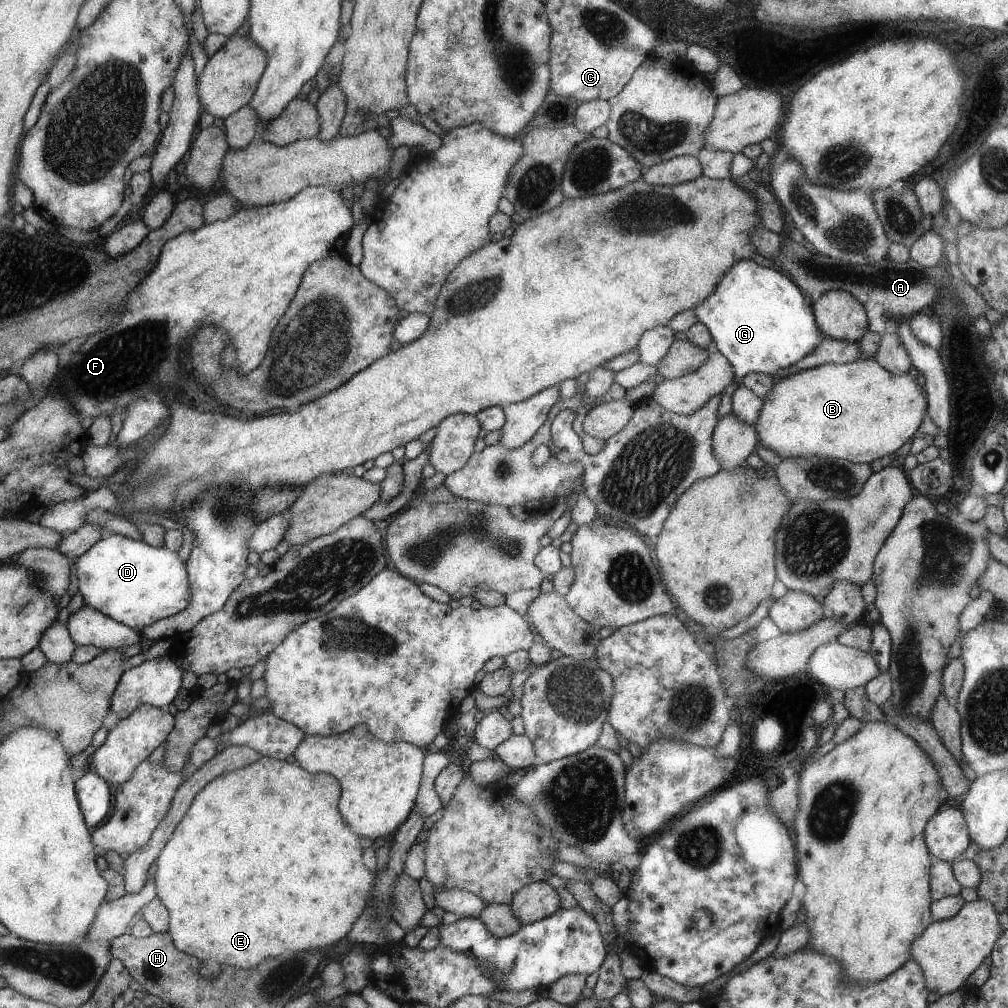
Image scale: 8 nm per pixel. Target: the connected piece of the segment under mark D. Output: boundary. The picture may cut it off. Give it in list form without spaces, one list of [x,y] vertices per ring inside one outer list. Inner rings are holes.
[[[107,534],[105,535],[91,550],[88,550],[78,558],[76,563],[76,577],[78,579],[78,592],[83,594],[85,598],[85,604],[97,608],[101,612],[107,614],[107,616],[113,617],[117,622],[128,625],[131,628],[141,628],[147,625],[156,623],[159,619],[164,619],[165,617],[176,615],[177,612],[184,611],[188,607],[191,598],[190,585],[188,584],[188,576],[185,576],[185,566],[183,562],[177,556],[176,552],[171,549],[167,549],[163,546],[155,548],[155,546],[147,544],[143,540],[135,540],[130,537],[124,536],[123,534]]]

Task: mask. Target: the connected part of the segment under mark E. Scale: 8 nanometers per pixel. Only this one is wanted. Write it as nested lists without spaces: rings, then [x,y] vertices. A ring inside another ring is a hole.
[[[259,757],[255,762],[219,774],[210,780],[195,794],[191,804],[185,810],[181,820],[175,825],[165,846],[155,859],[154,885],[156,897],[167,909],[169,924],[167,931],[173,944],[181,952],[197,957],[200,961],[217,958],[225,966],[233,968],[251,968],[267,956],[277,956],[281,952],[305,952],[305,950],[325,951],[327,946],[334,946],[344,941],[349,928],[365,909],[365,898],[371,890],[371,872],[361,862],[359,840],[349,832],[347,824],[337,810],[339,800],[339,781],[327,773],[309,773],[291,759],[277,760],[271,757]],[[231,902],[231,908],[225,910],[225,904]]]

